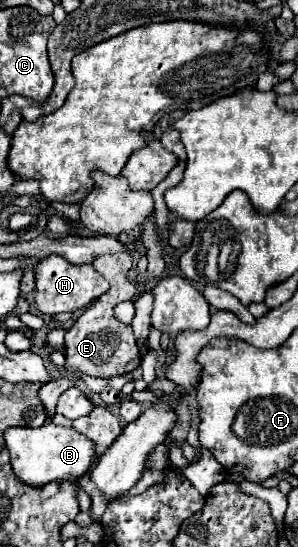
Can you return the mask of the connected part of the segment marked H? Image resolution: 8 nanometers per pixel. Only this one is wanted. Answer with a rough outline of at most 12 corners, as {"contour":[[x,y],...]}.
{"contour":[[48,255],[34,267],[42,315],[86,309],[108,291],[92,265]]}

